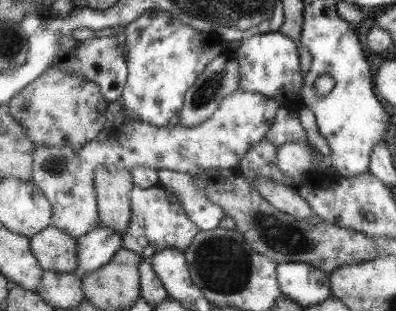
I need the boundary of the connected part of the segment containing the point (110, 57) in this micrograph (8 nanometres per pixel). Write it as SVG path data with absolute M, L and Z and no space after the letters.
M94 36L83 41L79 40L76 48L69 53L59 51L59 55L52 61L51 66L56 65L59 69L64 69L66 73L82 75L85 79L97 83L101 95L108 102L117 102L122 97L128 78L128 65L124 55L125 51L122 51L122 45L118 43L118 39L112 36Z

